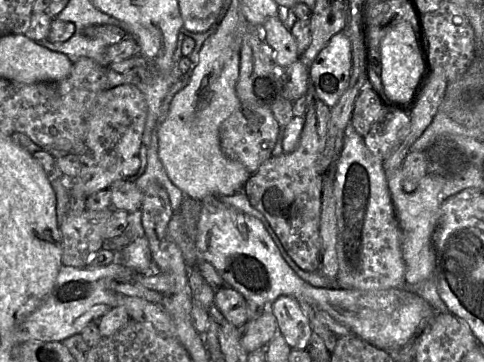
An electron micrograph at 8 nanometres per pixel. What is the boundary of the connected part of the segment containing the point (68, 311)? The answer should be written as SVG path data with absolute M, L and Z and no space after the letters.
M113 262L101 267L62 266L45 301L18 327L16 341L20 344L29 340L62 342L74 334L80 334L88 323L97 321L107 311L117 307L118 293L162 305L165 296L134 282L137 276L124 263Z

